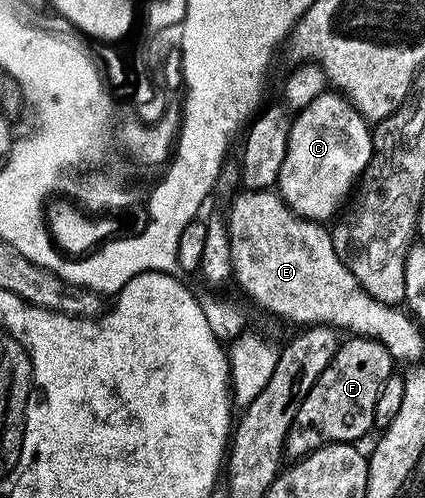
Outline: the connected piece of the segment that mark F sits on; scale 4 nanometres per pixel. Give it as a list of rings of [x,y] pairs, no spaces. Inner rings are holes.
[[[348,337],[340,341],[328,366],[324,369],[303,403],[297,408],[296,418],[288,430],[283,454],[298,460],[312,454],[328,442],[355,444],[375,426],[375,413],[383,383],[393,377],[397,362],[377,338]]]

